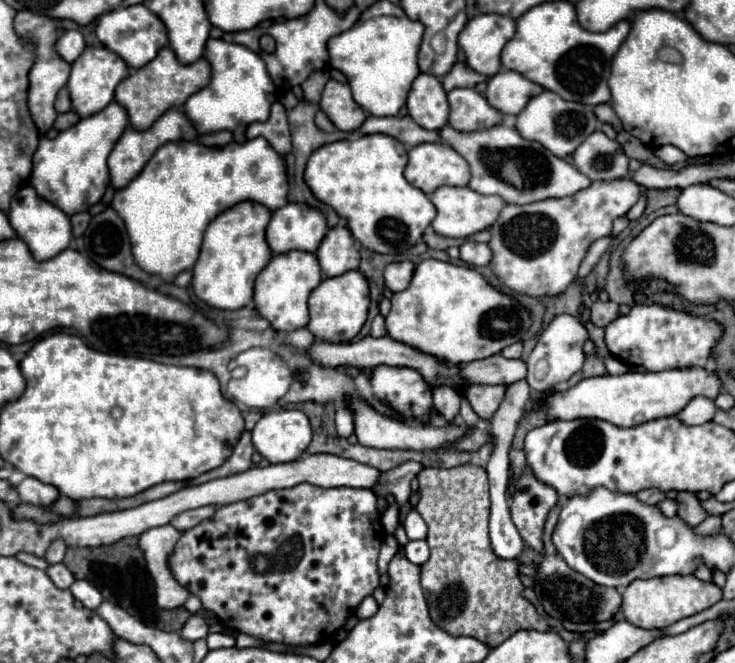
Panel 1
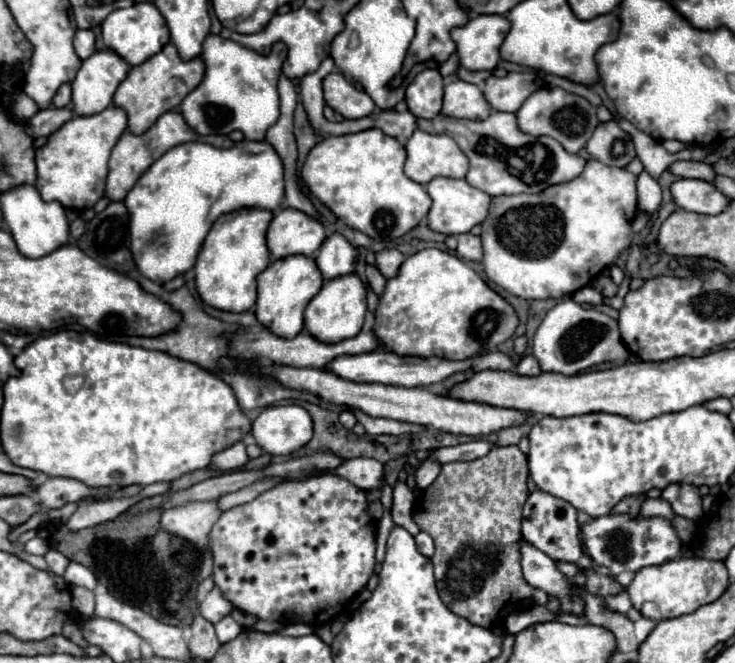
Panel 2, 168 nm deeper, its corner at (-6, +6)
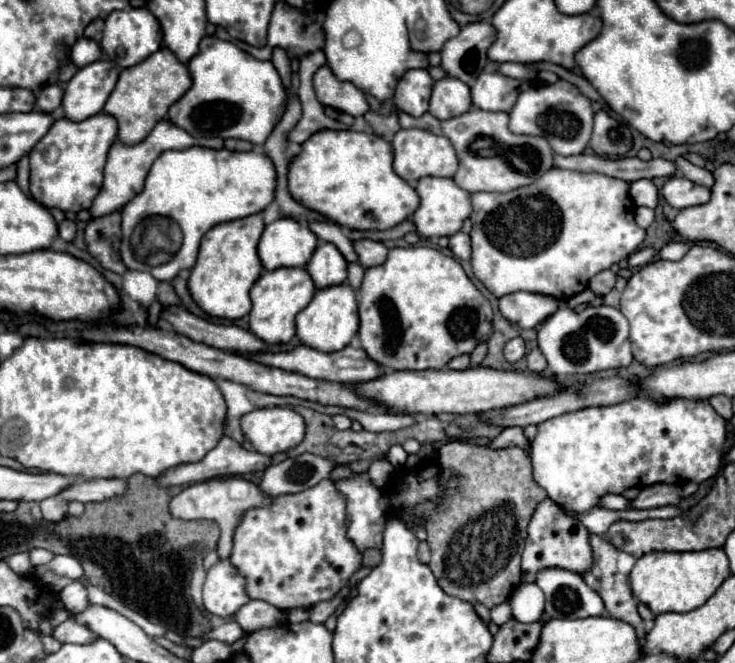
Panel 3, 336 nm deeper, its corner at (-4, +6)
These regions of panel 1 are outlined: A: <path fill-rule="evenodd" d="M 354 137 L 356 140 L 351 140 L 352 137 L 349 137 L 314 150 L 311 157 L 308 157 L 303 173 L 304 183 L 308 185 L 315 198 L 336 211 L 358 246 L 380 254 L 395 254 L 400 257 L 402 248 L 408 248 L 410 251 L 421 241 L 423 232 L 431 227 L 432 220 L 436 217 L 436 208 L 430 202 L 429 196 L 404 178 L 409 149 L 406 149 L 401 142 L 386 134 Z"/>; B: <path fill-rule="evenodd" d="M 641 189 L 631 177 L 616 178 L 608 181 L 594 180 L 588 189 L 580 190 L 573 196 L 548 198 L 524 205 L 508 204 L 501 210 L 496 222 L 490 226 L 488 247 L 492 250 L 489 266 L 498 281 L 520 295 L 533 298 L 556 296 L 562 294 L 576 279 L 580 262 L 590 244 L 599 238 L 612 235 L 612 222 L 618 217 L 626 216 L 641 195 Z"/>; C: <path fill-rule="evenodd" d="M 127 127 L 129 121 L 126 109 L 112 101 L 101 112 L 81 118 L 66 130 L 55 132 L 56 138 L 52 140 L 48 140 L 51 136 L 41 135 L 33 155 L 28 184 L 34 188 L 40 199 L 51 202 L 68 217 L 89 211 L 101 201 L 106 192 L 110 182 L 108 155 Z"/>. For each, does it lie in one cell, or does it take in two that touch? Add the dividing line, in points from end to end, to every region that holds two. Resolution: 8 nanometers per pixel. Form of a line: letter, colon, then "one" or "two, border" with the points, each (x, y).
A: one
B: one
C: one

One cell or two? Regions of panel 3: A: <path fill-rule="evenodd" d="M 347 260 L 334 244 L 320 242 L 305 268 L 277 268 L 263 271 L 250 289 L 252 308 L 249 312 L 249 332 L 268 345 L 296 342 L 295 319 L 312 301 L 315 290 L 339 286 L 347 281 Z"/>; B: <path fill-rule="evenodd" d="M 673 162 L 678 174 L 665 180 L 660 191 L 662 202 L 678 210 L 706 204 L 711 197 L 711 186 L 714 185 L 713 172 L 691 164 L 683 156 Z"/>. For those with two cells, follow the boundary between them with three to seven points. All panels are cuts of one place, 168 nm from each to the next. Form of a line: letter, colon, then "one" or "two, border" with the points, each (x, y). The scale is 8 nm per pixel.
A: two, border (305, 268), (313, 285), (317, 288)
B: two, border (678, 174), (694, 181), (710, 189)

